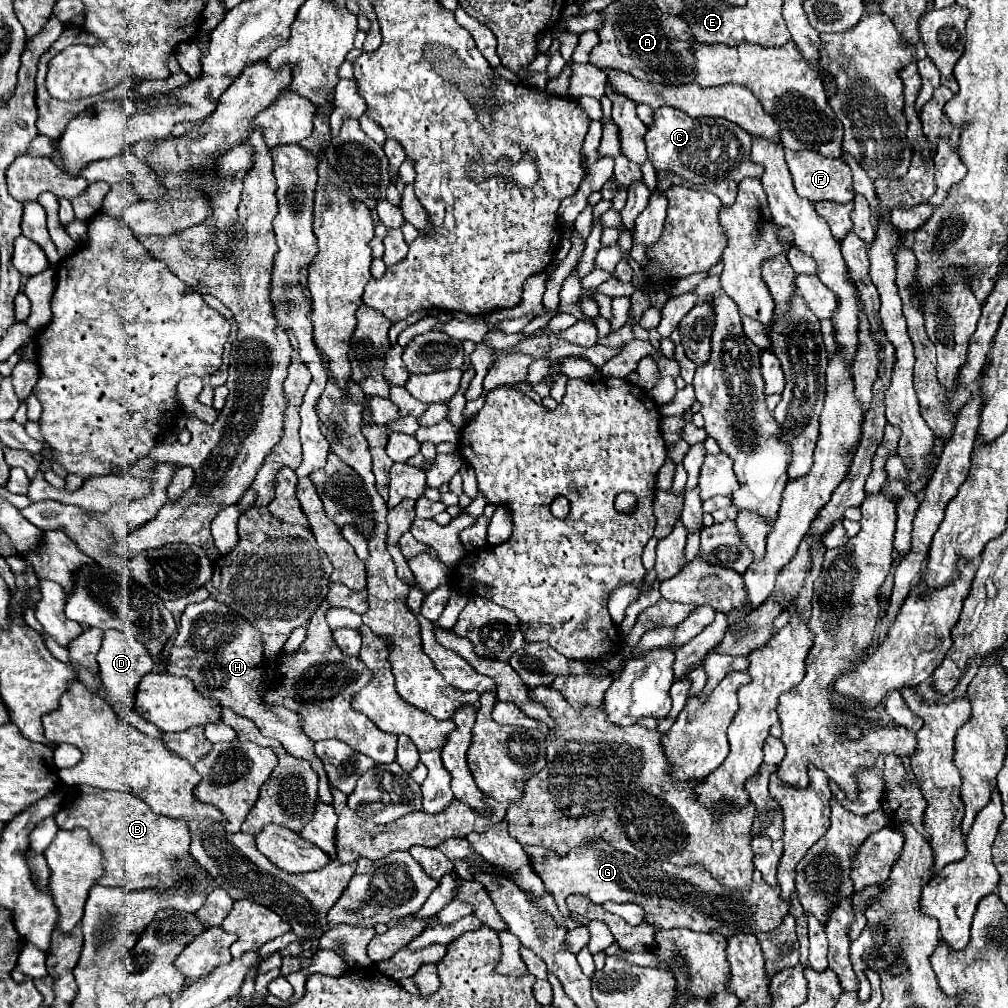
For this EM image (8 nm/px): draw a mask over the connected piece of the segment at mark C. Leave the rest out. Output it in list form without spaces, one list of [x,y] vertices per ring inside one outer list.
[[[660,107],[654,111],[654,123],[648,127],[648,133],[646,133],[646,147],[648,147],[648,159],[654,163],[654,167],[658,171],[666,169],[666,171],[674,171],[676,175],[680,175],[682,179],[686,181],[692,181],[692,183],[708,183],[708,181],[736,181],[740,183],[742,179],[746,177],[762,177],[764,173],[764,167],[762,165],[756,165],[752,159],[750,159],[750,133],[746,133],[742,127],[730,123],[730,121],[724,121],[724,119],[712,119],[712,117],[702,117],[700,121],[698,119],[692,119],[688,117],[686,113],[682,113],[680,109],[674,109],[674,107]]]

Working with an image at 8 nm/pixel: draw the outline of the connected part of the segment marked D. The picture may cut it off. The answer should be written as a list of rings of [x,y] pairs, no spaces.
[[[116,629],[104,631],[102,645],[98,651],[98,665],[100,665],[100,679],[106,689],[106,699],[110,701],[110,705],[122,705],[124,709],[134,709],[136,687],[138,687],[140,679],[154,669],[154,661],[150,659],[144,645],[140,645],[136,639],[124,635]]]

